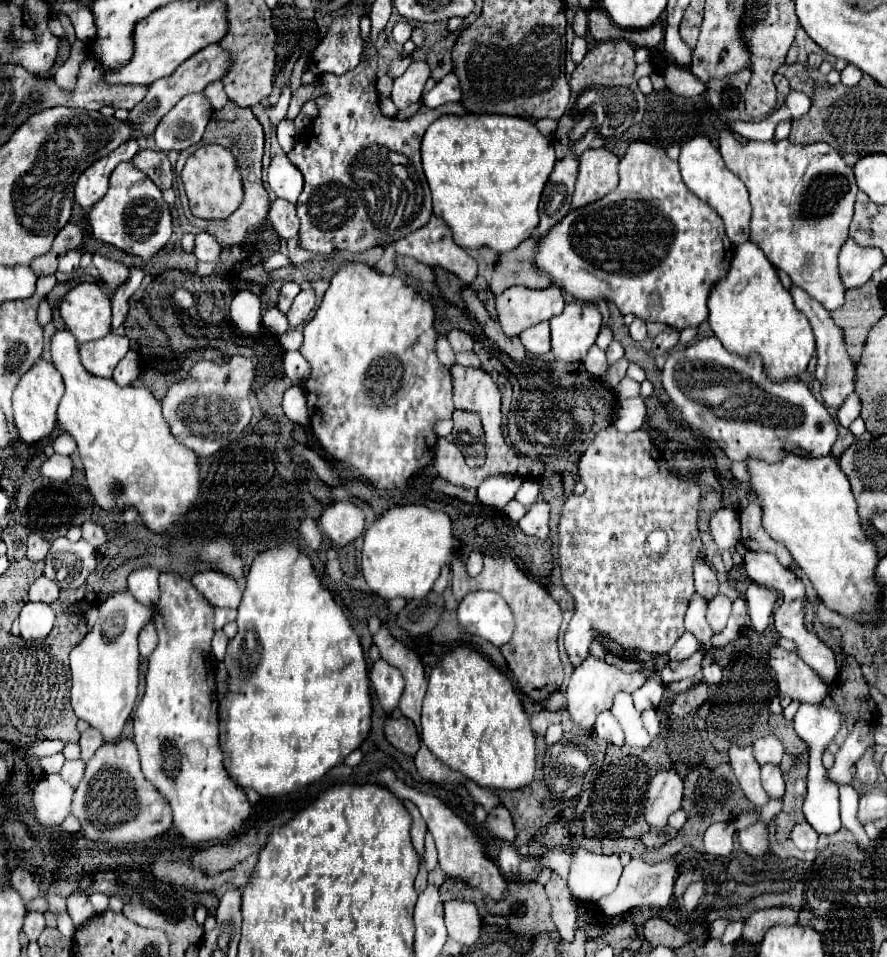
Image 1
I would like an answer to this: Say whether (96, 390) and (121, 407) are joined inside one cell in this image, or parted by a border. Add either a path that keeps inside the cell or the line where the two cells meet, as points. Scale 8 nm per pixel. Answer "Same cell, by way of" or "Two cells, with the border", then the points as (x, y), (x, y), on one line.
Same cell, by way of (108, 400)

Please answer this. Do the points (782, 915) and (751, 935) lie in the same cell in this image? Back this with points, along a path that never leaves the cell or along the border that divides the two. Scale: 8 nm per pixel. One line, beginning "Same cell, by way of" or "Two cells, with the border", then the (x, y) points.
Same cell, by way of (763, 919)

